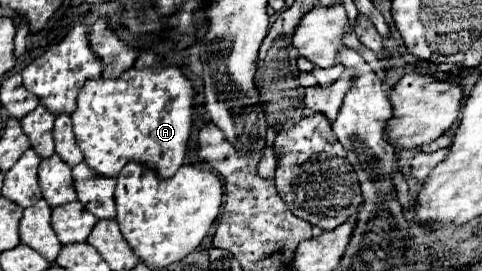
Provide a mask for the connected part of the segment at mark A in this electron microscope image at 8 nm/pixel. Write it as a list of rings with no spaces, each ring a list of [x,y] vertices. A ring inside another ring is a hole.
[[[167,66],[161,70],[145,68],[131,76],[133,78],[129,78],[129,82],[125,82],[123,78],[117,80],[99,78],[83,86],[77,98],[77,110],[71,116],[75,140],[85,156],[85,164],[91,170],[95,170],[95,174],[99,176],[115,178],[127,162],[137,162],[147,168],[151,166],[151,170],[155,170],[159,178],[167,180],[183,166],[185,160],[185,150],[187,150],[187,140],[189,140],[191,120],[193,120],[193,108],[191,108],[193,86],[175,66]]]

